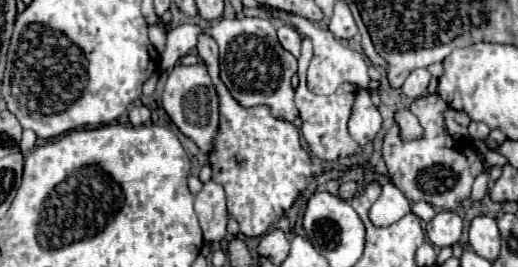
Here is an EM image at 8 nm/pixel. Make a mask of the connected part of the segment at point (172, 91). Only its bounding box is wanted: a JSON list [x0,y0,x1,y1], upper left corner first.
[162,63,218,153]

